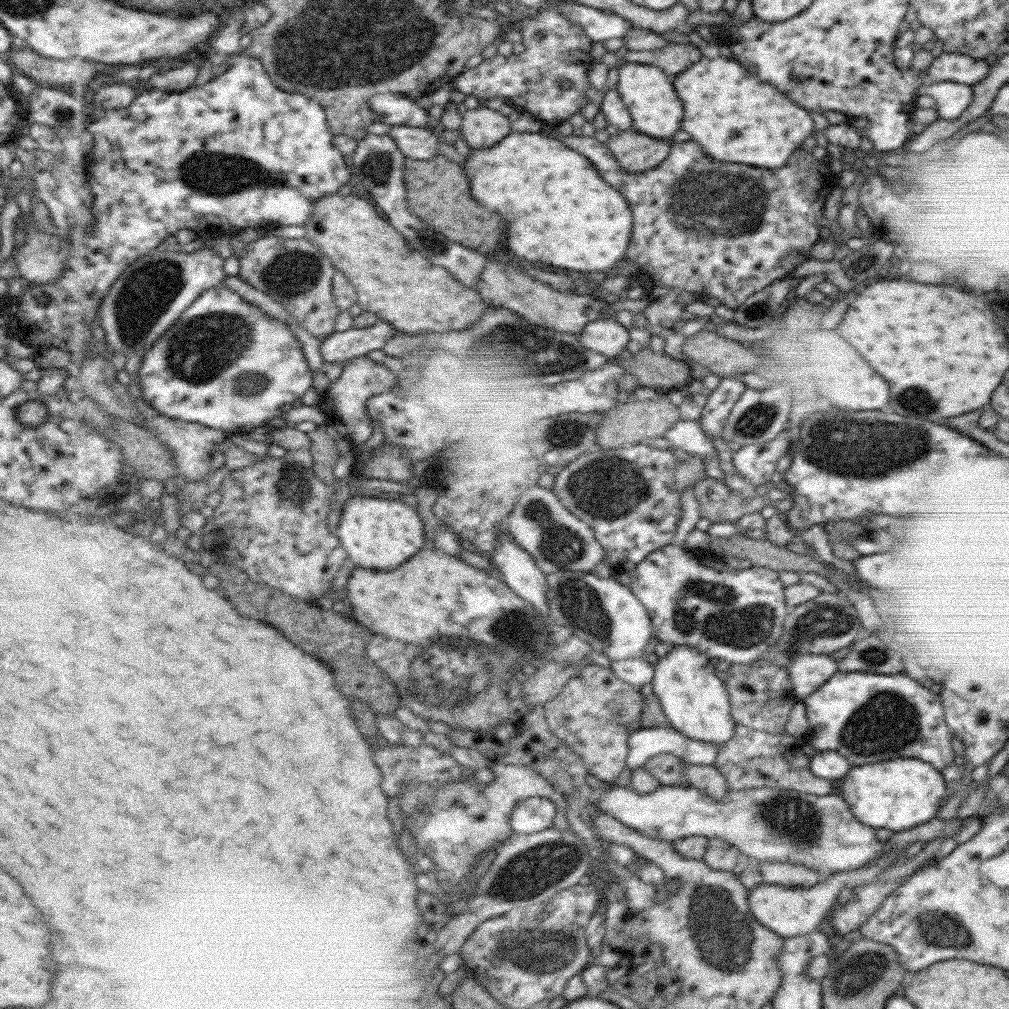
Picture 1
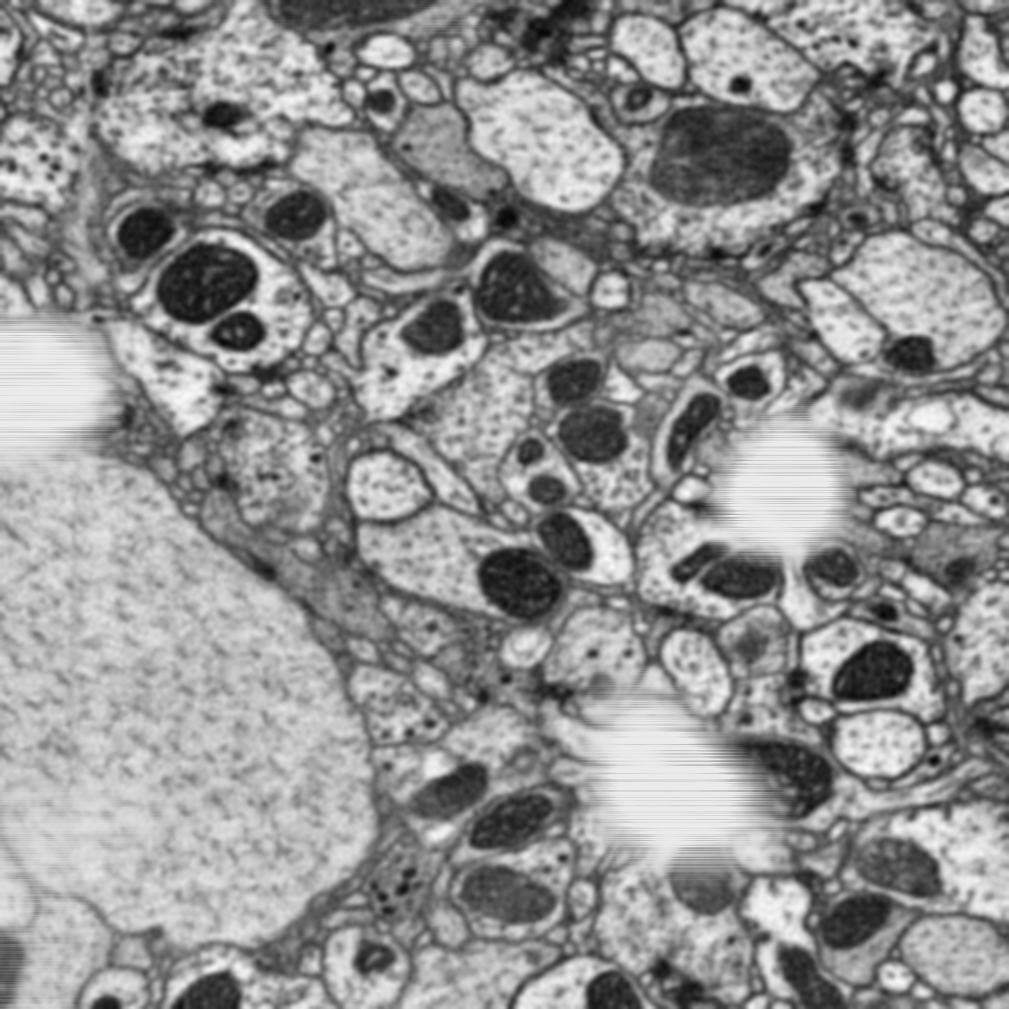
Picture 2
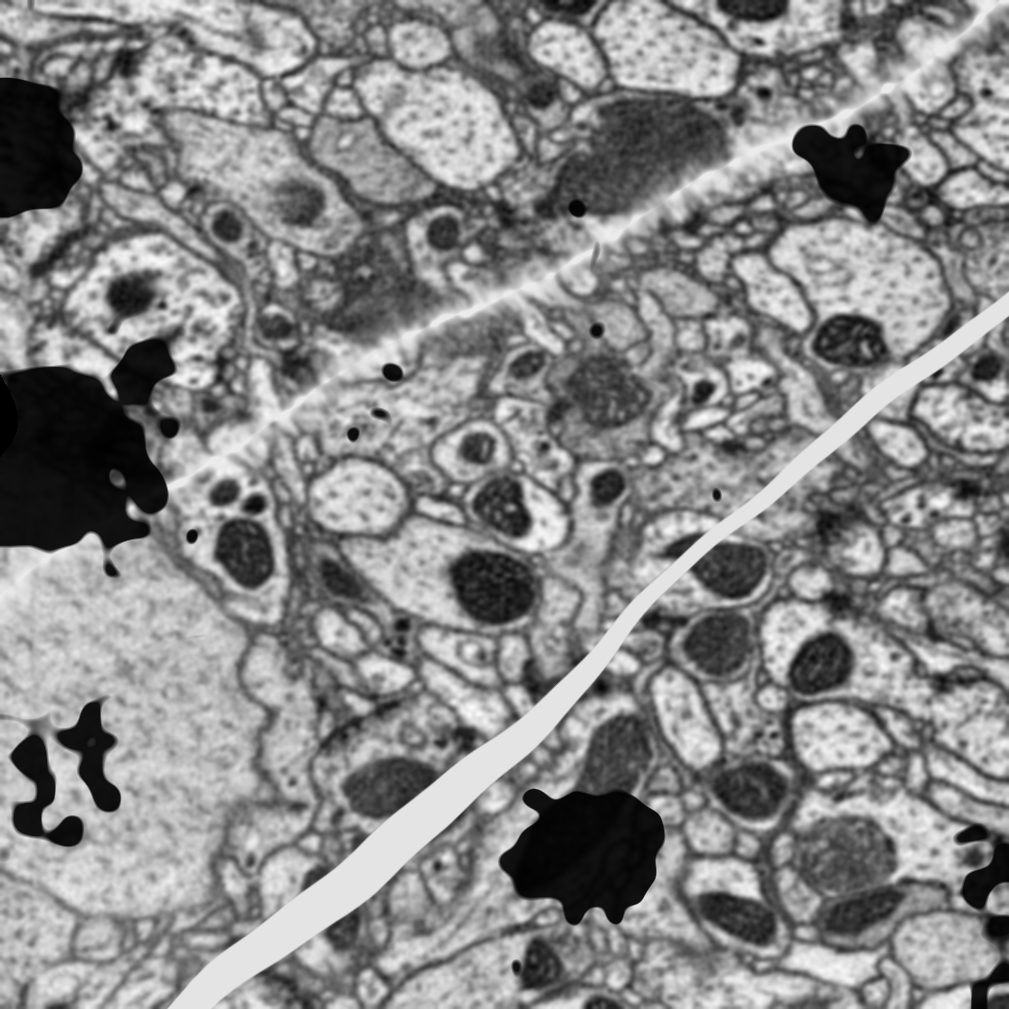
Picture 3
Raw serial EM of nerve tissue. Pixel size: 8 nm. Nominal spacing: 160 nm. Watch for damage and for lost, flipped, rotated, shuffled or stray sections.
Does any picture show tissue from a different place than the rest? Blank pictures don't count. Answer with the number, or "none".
none

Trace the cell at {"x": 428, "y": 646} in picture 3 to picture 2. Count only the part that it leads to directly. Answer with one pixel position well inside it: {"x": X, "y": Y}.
{"x": 524, "y": 649}

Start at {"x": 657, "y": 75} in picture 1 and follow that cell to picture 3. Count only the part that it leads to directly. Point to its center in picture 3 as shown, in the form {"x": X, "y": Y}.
{"x": 570, "y": 51}

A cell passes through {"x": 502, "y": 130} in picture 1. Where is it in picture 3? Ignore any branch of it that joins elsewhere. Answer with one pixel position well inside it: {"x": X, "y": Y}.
{"x": 417, "y": 43}

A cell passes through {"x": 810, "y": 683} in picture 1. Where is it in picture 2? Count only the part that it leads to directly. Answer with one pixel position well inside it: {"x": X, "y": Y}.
{"x": 805, "y": 612}

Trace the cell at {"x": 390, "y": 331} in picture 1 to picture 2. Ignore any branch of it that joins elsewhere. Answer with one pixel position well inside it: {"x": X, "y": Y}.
{"x": 333, "y": 288}

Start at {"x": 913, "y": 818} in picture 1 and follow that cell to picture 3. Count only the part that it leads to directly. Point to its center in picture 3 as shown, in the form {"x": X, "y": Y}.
{"x": 824, "y": 736}

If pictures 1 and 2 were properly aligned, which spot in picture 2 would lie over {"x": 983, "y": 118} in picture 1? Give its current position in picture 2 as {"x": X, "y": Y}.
{"x": 993, "y": 74}

